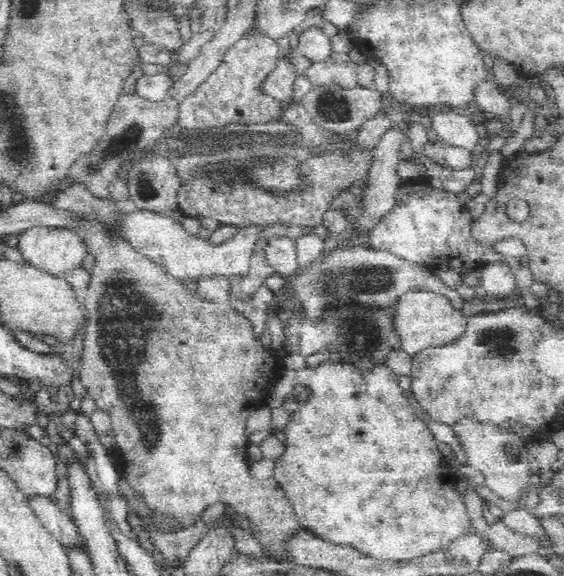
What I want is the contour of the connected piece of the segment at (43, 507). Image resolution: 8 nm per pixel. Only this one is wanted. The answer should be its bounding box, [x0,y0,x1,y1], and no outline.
[26,495,84,549]

